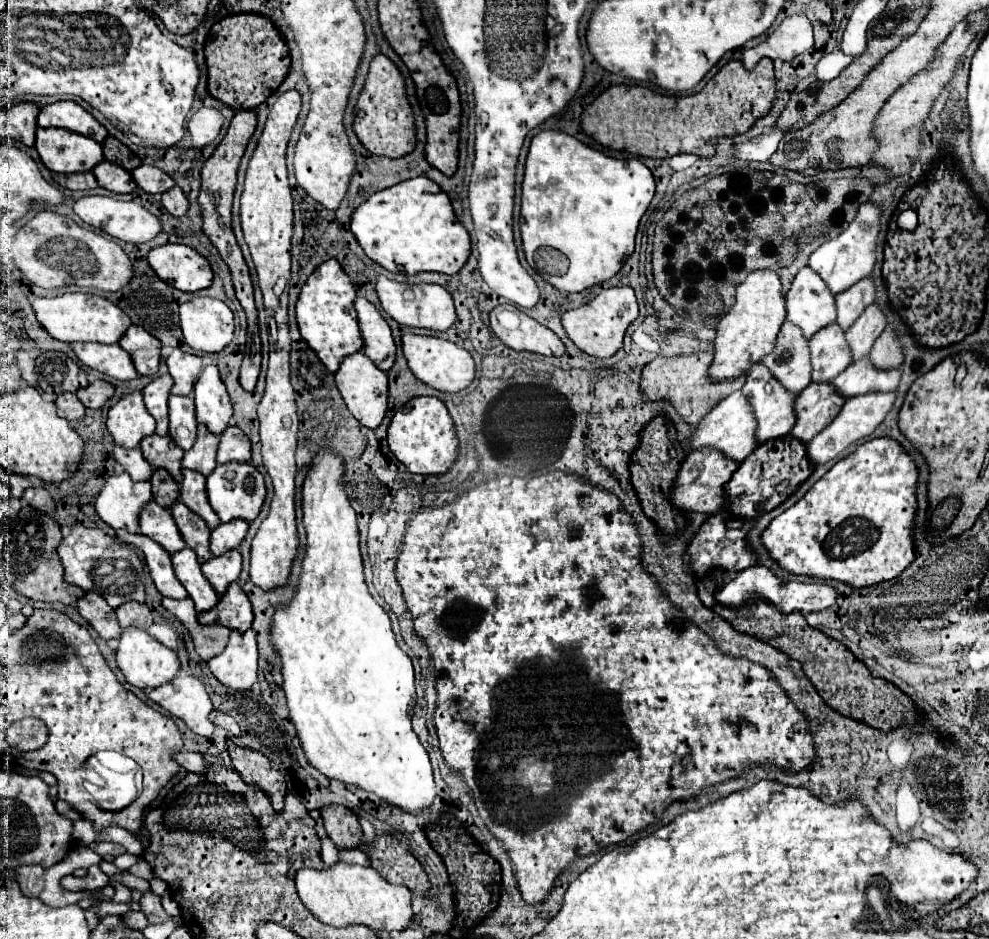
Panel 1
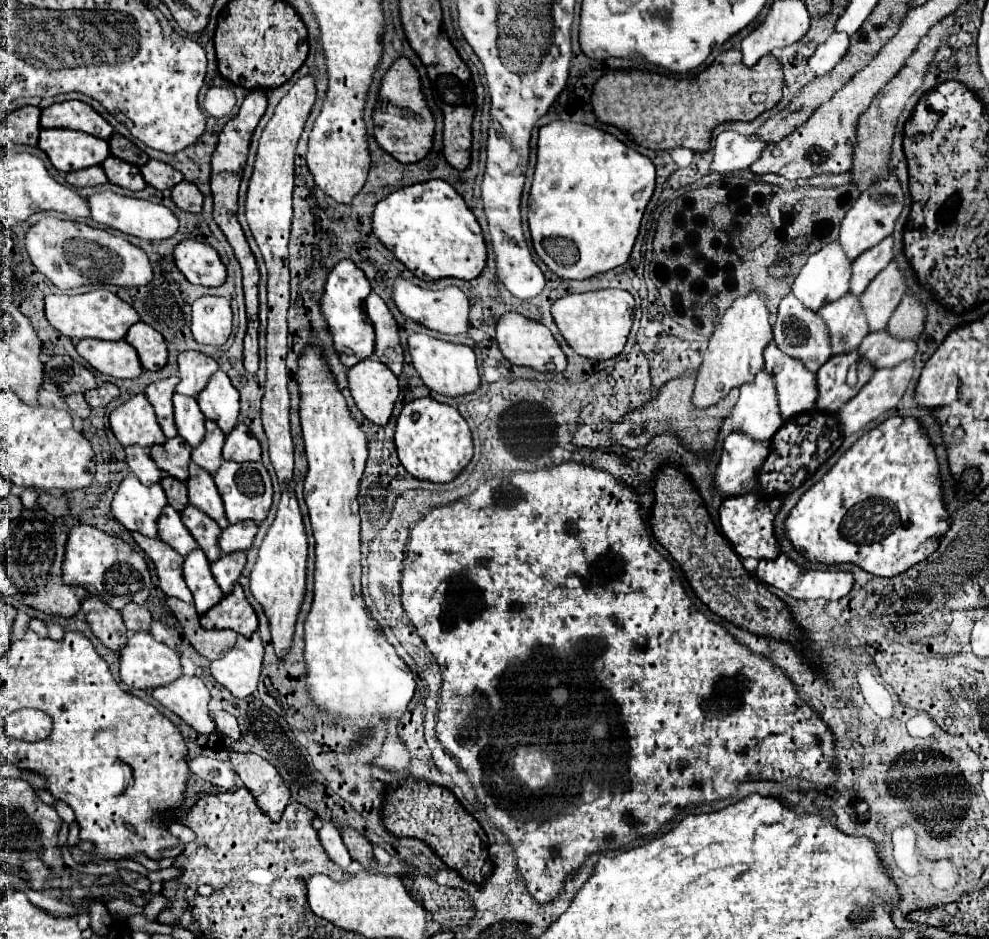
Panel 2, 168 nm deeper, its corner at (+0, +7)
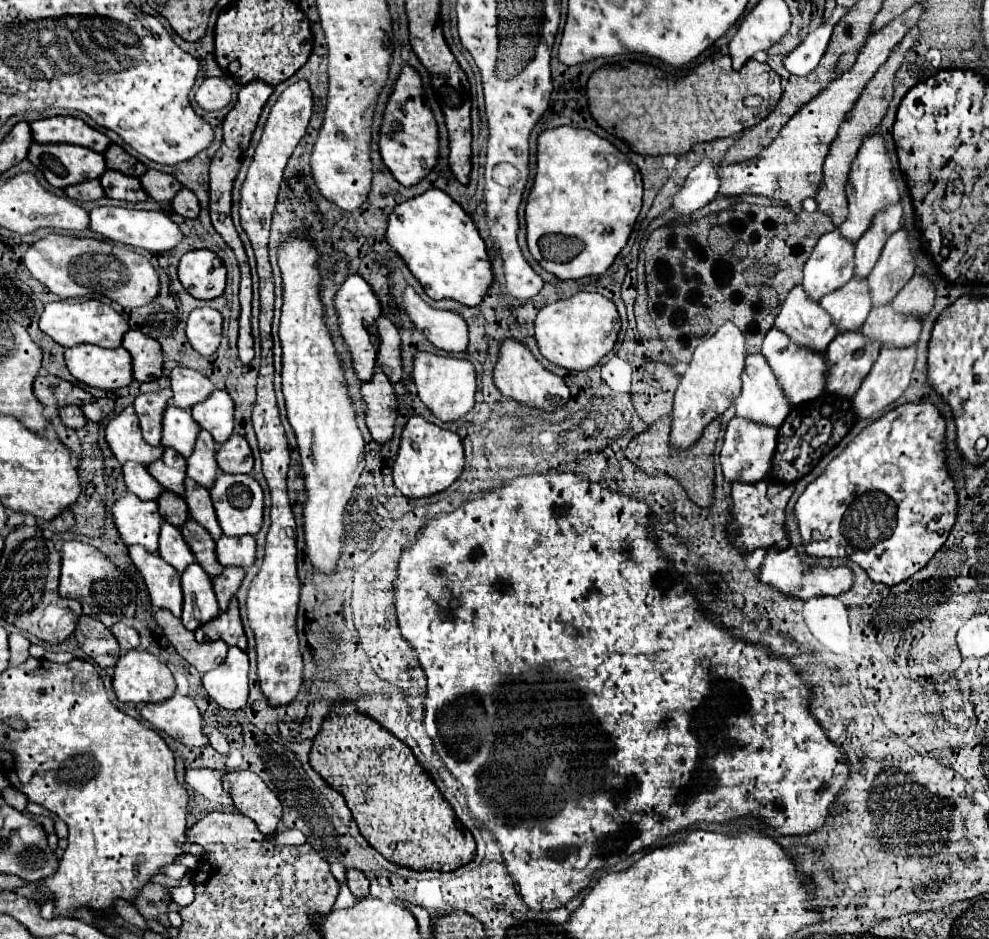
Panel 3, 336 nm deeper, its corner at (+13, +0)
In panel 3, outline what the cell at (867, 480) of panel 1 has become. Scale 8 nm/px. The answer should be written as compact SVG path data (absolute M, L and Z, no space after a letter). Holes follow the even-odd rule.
M904 404L866 426L800 494L794 516L802 546L812 558L848 558L862 566L872 582L898 584L934 556L946 542L956 522L956 492L944 464L946 424L940 412L928 404Z

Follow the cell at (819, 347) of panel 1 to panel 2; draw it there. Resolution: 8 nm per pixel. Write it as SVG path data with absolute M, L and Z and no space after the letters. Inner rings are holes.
M843 295L835 303L827 303L827 307L819 309L819 315L829 327L833 355L847 353L859 347L867 331L867 317L863 315L863 307L859 307L857 295Z

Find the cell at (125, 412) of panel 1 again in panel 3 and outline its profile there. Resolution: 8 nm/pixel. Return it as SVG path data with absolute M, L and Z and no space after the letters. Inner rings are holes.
M126 406L120 414L108 416L106 442L120 464L134 460L148 466L162 456L162 448L154 448L142 438L138 416L132 406Z

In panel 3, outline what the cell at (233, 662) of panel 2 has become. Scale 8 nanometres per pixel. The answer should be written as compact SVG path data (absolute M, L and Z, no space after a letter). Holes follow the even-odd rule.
M236 646L228 648L226 660L202 676L208 696L228 710L238 710L248 698L248 656Z

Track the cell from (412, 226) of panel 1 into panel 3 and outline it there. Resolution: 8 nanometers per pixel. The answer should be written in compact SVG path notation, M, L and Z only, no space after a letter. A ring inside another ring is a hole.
M438 188L410 198L390 212L386 242L434 300L454 298L466 306L476 306L492 284L490 260L476 226L470 216Z

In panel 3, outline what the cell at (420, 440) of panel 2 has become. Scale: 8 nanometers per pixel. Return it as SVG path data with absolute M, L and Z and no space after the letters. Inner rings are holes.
M410 416L406 426L402 428L400 448L394 462L394 484L408 498L432 496L436 492L446 490L464 468L464 448L460 436L456 432L444 430L422 416Z

